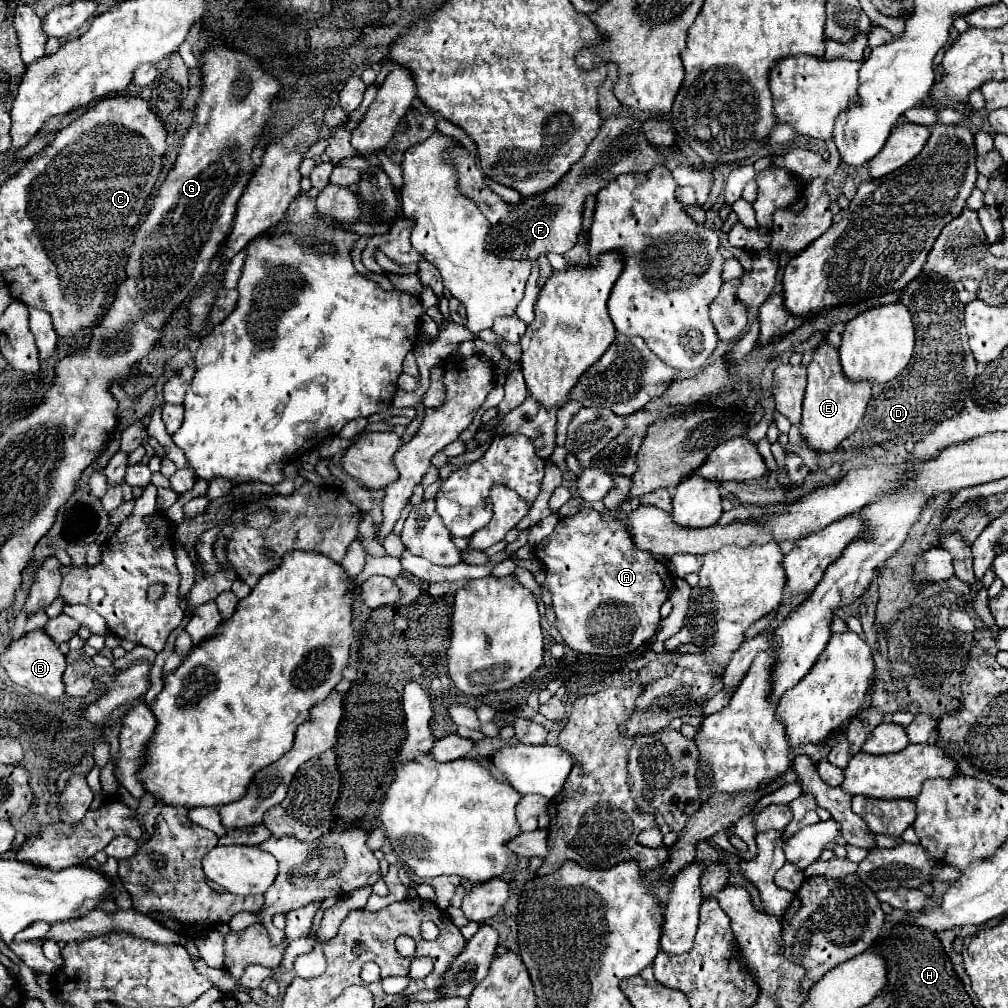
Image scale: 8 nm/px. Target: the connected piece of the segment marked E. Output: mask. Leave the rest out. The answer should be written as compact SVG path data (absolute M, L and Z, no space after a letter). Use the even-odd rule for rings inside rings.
M819 345L813 361L807 367L807 391L803 399L801 435L817 453L835 453L839 443L847 439L861 423L871 399L869 383L853 383L845 379L839 363L839 353L831 345Z

